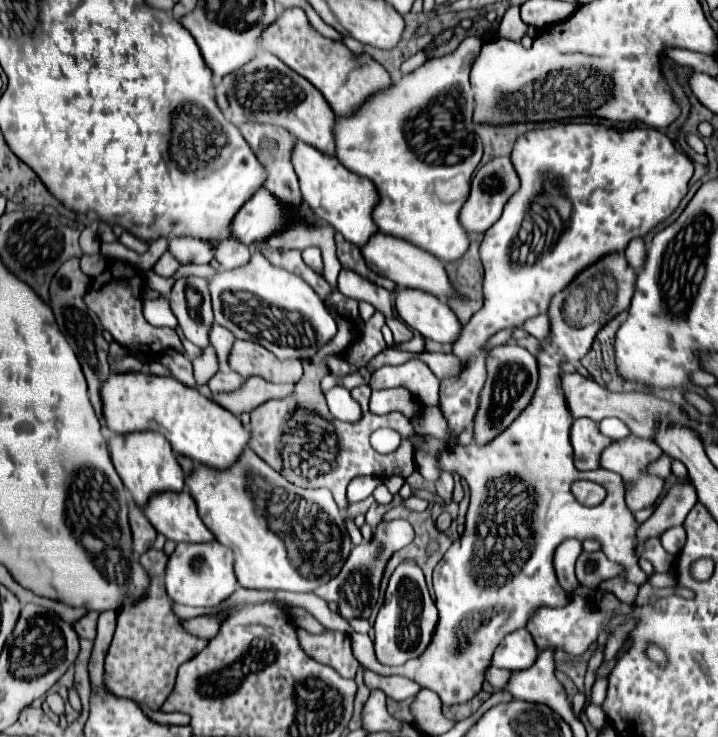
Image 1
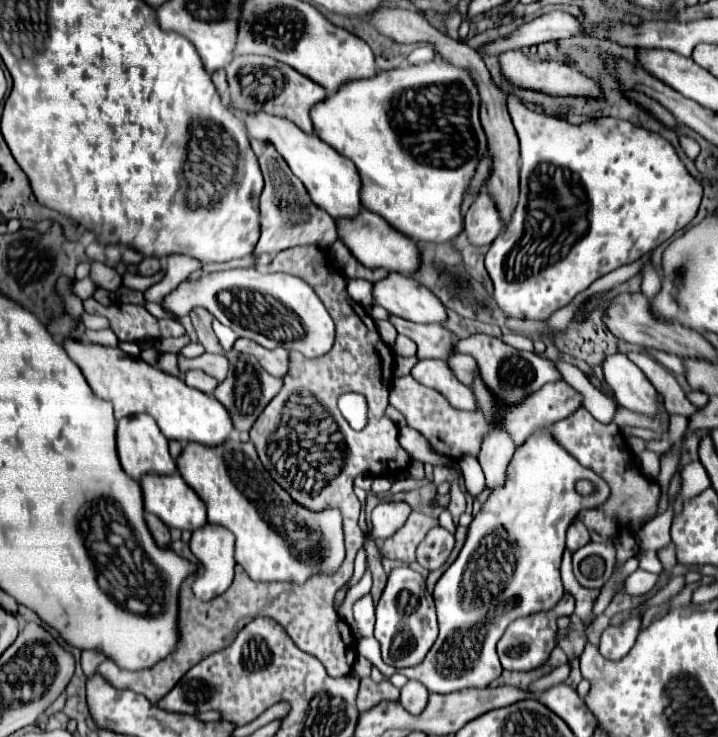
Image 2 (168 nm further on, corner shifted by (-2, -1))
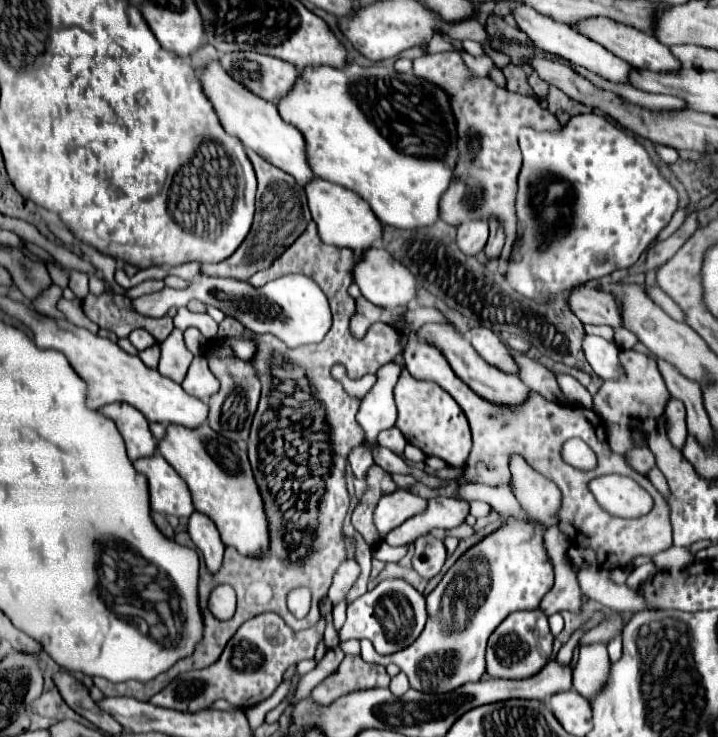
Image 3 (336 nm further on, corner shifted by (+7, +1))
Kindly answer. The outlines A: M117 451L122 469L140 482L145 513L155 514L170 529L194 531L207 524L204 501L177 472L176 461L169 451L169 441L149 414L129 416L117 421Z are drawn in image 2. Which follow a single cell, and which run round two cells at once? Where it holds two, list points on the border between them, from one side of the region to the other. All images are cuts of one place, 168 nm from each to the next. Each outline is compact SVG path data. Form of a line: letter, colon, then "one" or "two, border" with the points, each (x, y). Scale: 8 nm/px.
A: two, border (176, 471), (174, 470), (171, 473), (149, 472), (142, 475), (139, 480)

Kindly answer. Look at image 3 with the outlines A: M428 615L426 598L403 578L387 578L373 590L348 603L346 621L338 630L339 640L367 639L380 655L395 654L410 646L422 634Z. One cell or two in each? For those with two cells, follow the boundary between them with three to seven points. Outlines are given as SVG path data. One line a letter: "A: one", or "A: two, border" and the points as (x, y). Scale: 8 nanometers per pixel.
A: one

